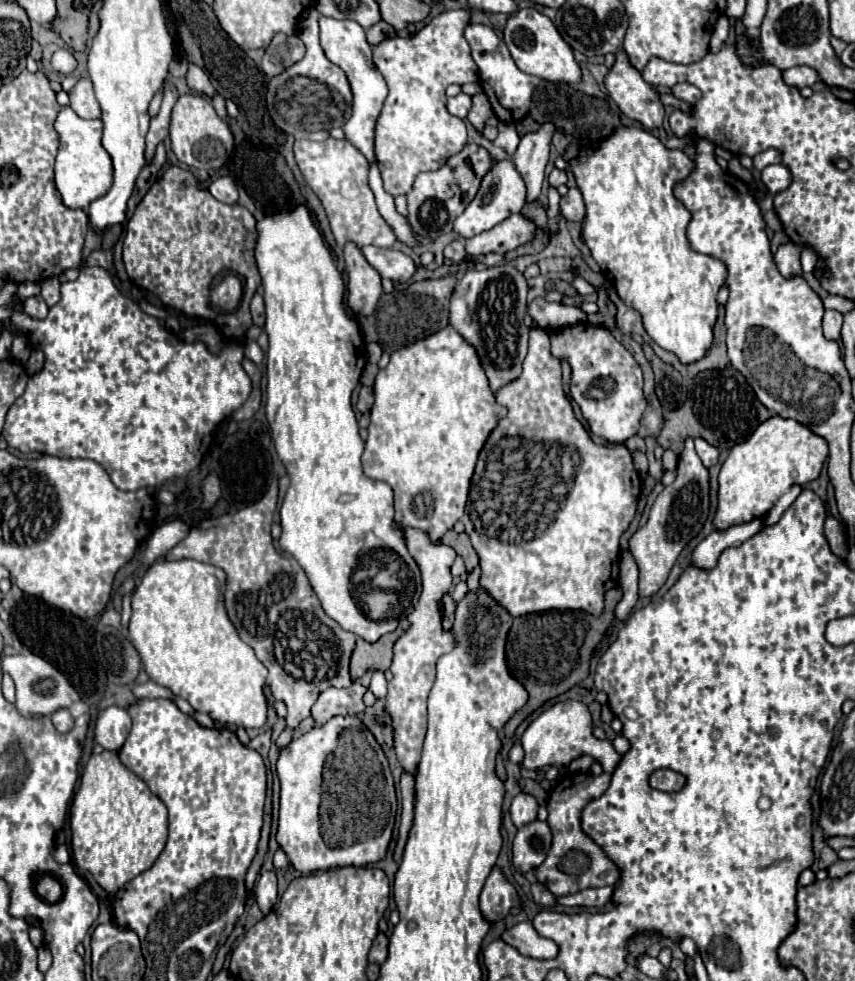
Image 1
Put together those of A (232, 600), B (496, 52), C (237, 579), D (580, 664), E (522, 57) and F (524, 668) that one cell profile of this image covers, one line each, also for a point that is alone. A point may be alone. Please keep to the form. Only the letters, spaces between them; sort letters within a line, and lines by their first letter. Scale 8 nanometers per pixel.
A C
B
D F
E

